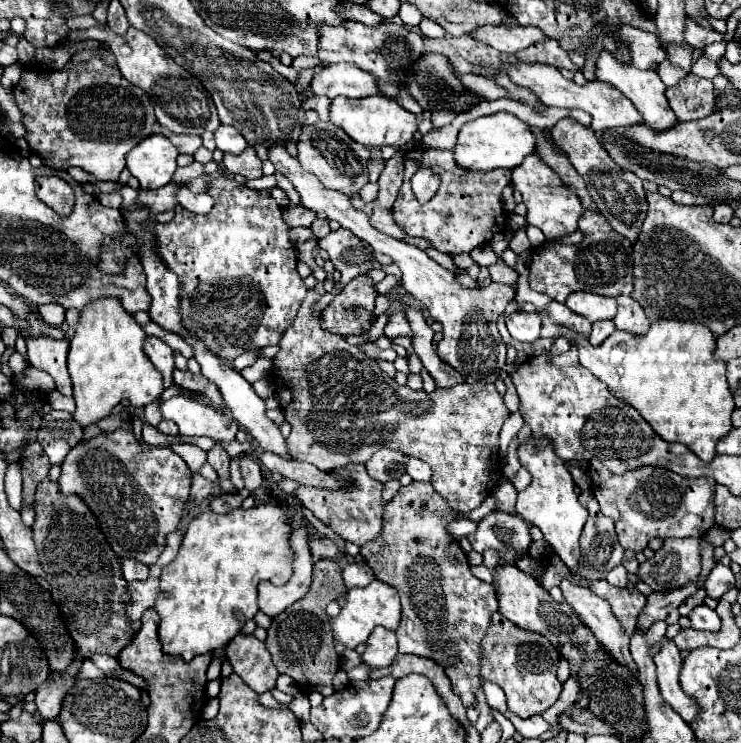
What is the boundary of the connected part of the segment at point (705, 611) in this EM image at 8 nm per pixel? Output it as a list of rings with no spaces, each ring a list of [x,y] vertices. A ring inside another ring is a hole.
[[[705,604],[693,608],[693,612],[689,614],[689,618],[691,618],[691,626],[695,630],[711,630],[711,632],[717,632],[721,628],[721,620],[719,620],[717,612],[711,610]]]

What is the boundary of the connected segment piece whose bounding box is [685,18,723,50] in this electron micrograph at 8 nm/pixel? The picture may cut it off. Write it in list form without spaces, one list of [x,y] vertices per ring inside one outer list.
[[[685,20],[685,40],[693,46],[693,48],[699,48],[703,50],[707,44],[713,44],[713,42],[721,42],[723,40],[723,34],[717,32],[717,30],[711,30],[711,28],[705,28],[693,20]]]

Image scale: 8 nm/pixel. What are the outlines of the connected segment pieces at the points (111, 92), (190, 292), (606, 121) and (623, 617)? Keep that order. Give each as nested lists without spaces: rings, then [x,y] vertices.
[[[101,58],[83,64],[67,64],[61,70],[23,68],[13,94],[25,114],[25,140],[31,152],[39,154],[49,168],[67,170],[69,166],[79,166],[97,180],[117,182],[125,168],[125,154],[151,134],[169,136],[181,154],[193,154],[201,146],[199,136],[177,136],[161,128],[149,96],[125,80],[117,66],[107,66]]]
[[[221,176],[209,184],[209,194],[215,198],[215,206],[209,214],[199,216],[181,210],[169,224],[155,222],[153,230],[161,258],[179,276],[185,324],[205,340],[215,356],[233,360],[241,352],[279,344],[283,332],[295,320],[307,288],[297,272],[297,248],[289,240],[291,228],[283,222],[283,212],[267,190],[255,192]]]
[[[517,64],[517,66],[501,66],[515,84],[529,88],[535,92],[545,106],[561,106],[561,108],[581,108],[593,116],[591,128],[595,132],[603,132],[605,128],[625,128],[625,126],[635,126],[641,122],[641,114],[637,114],[637,108],[629,104],[629,98],[621,96],[613,86],[601,84],[599,80],[587,82],[585,86],[577,86],[573,80],[567,80],[561,76],[561,72],[553,66],[545,64]]]
[[[581,578],[581,584],[585,588],[589,588],[593,594],[601,596],[603,600],[607,600],[609,606],[611,606],[611,612],[621,622],[625,634],[633,636],[635,624],[637,624],[637,616],[641,614],[641,608],[645,608],[647,598],[643,594],[639,594],[637,590],[613,588],[605,580],[585,580],[585,578]]]

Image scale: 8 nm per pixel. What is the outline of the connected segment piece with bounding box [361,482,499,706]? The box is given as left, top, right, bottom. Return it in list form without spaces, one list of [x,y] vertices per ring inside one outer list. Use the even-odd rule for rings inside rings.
[[[411,482],[403,486],[397,496],[387,504],[387,512],[383,516],[383,532],[379,538],[371,540],[361,548],[361,556],[365,564],[373,570],[375,580],[381,580],[393,586],[399,592],[403,614],[401,624],[397,628],[399,652],[401,654],[417,654],[425,656],[443,666],[447,678],[451,680],[453,692],[463,700],[465,706],[475,702],[475,694],[483,684],[481,678],[481,640],[489,630],[491,614],[497,612],[497,598],[491,584],[481,582],[471,574],[469,560],[457,540],[449,534],[449,524],[459,520],[461,514],[449,504],[445,504],[443,496],[433,492],[429,482]]]

